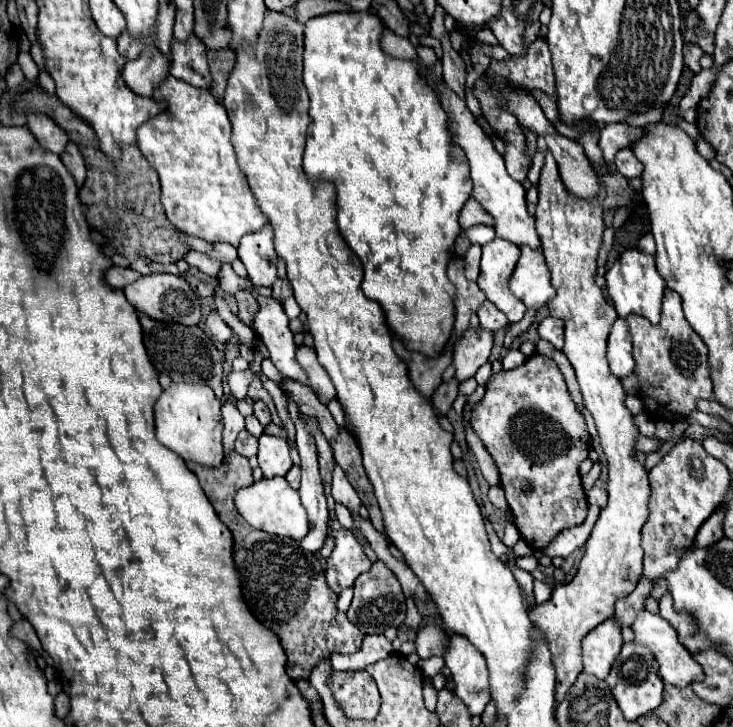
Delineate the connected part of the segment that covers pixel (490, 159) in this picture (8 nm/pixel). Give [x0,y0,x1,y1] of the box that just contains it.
[440,82,542,250]

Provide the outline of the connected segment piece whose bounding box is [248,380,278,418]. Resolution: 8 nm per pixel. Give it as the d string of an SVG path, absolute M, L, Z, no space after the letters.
M254 380L252 384L250 384L250 388L248 388L248 396L252 398L252 400L262 400L268 408L270 408L270 412L272 412L272 418L278 418L278 414L276 414L276 408L274 408L274 402L272 402L272 398L270 398L270 394L264 390L264 386L260 384L260 380Z

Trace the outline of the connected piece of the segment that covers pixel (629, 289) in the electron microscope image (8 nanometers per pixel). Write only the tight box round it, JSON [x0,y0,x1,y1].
[606,248,666,324]

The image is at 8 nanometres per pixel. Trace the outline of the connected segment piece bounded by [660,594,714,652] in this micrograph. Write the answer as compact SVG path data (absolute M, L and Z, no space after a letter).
M664 594L660 598L660 616L672 624L672 628L678 634L680 644L686 646L690 652L714 648L712 644L708 644L708 640L704 640L704 636L700 636L700 632L698 632L696 624L692 624L690 616L684 616L684 612L676 612L672 608L672 596L668 596L668 594Z

